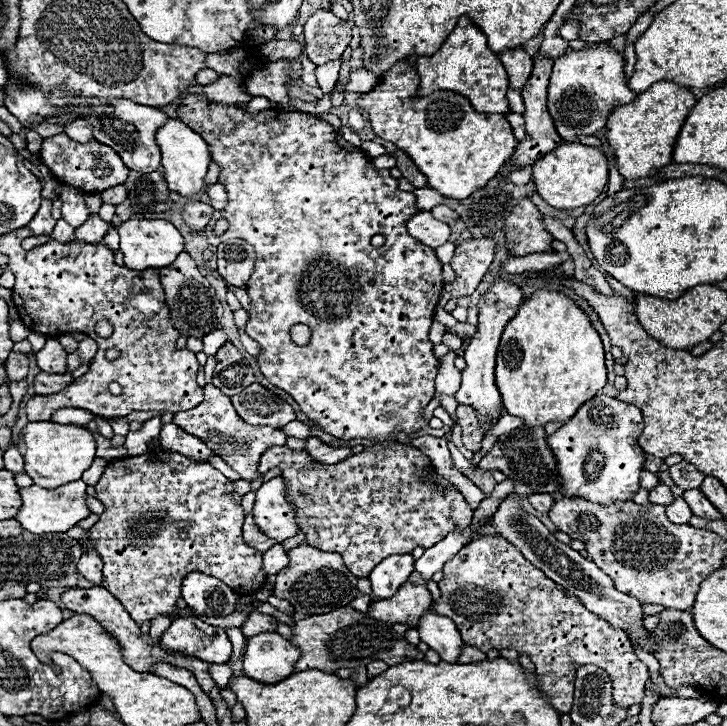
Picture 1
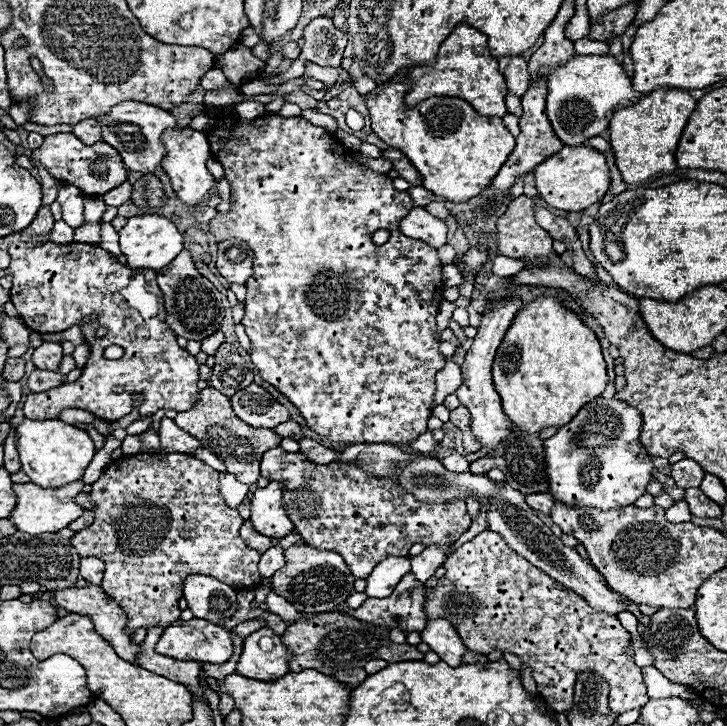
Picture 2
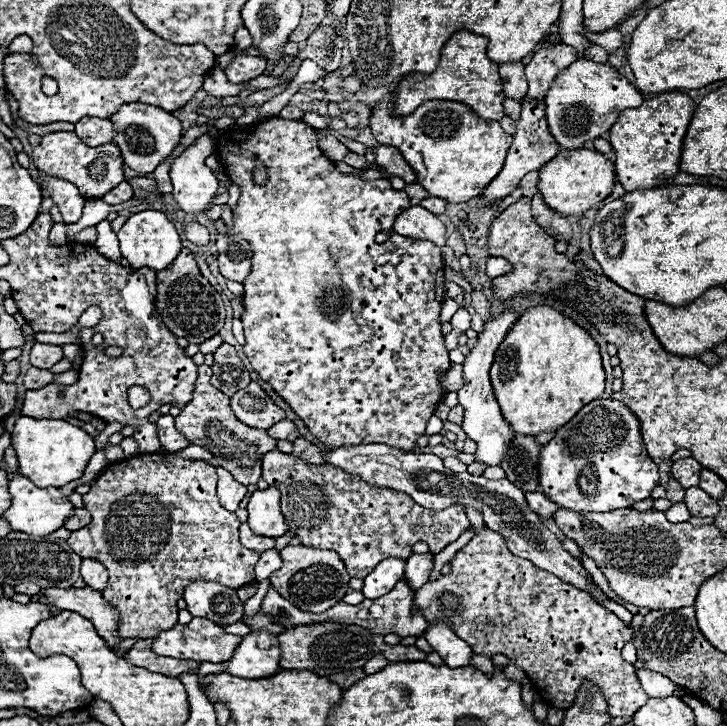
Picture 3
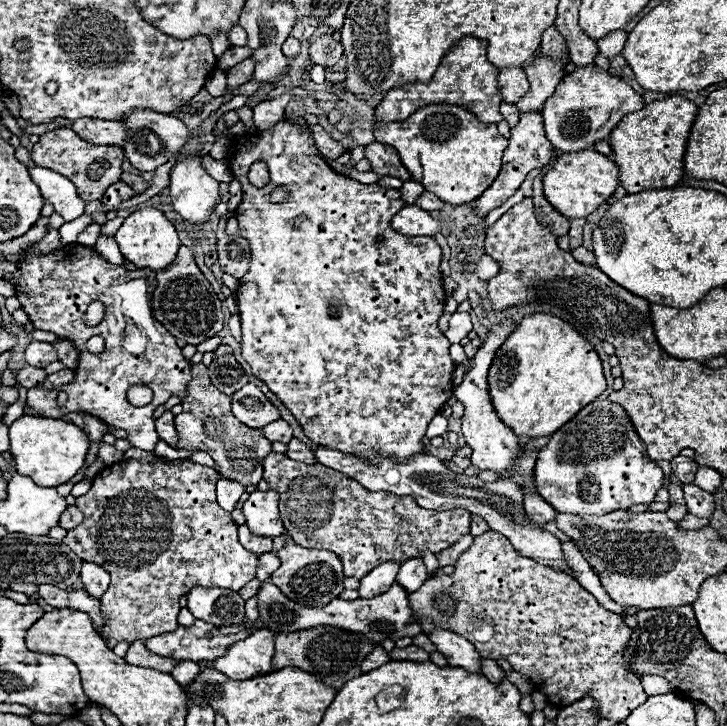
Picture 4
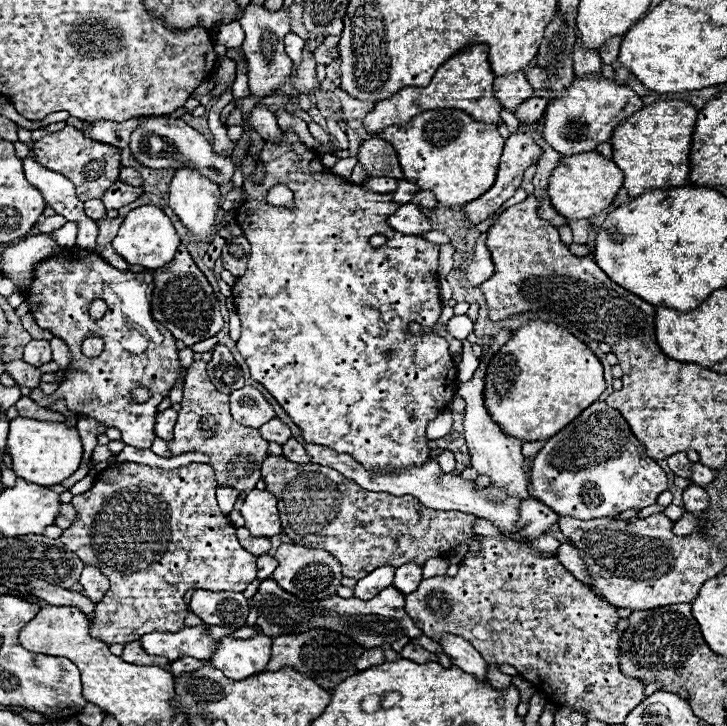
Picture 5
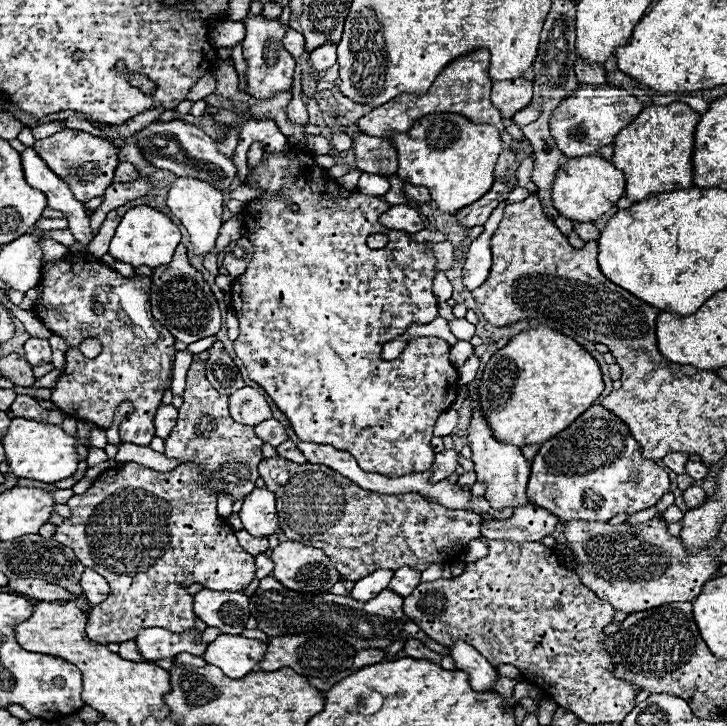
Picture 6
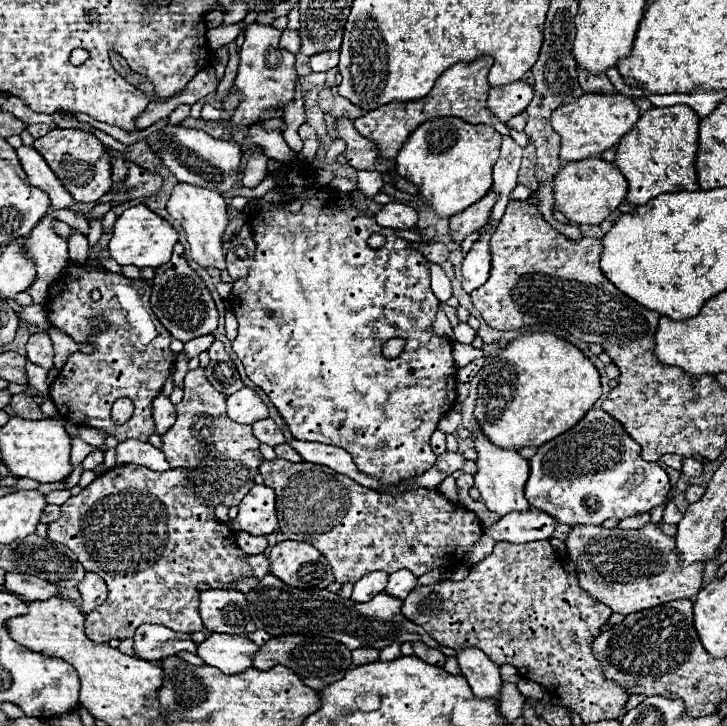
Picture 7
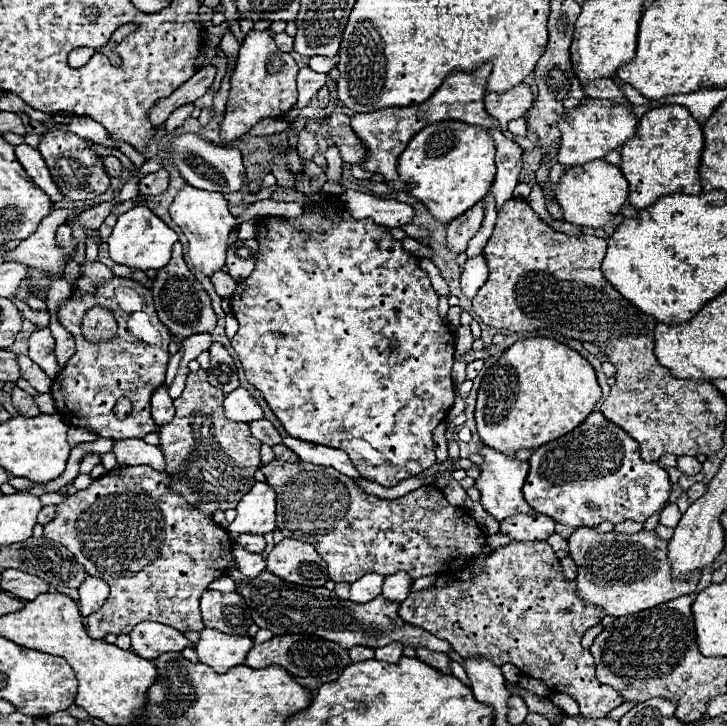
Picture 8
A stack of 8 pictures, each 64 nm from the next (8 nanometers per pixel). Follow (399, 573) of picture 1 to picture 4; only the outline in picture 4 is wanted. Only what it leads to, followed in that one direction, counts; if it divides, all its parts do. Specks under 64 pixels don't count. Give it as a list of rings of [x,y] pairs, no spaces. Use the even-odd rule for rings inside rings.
[[[384,562],[376,566],[368,576],[360,580],[360,598],[364,596],[380,596],[380,592],[388,592],[388,588],[396,582],[400,570],[400,562]]]

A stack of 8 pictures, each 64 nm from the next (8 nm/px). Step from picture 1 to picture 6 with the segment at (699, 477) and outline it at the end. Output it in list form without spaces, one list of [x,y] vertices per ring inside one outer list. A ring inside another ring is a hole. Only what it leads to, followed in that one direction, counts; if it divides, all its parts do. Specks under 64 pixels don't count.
[[[668,454],[664,460],[664,466],[666,468],[670,468],[672,472],[676,472],[676,474],[684,474],[686,472],[686,462],[688,462],[688,454]]]

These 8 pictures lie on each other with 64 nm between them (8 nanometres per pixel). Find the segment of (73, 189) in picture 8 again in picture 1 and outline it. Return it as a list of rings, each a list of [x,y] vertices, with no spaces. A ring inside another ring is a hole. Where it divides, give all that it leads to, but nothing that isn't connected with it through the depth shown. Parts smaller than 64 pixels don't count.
[[[64,134],[44,138],[44,144],[40,148],[40,158],[50,168],[50,172],[54,174],[56,180],[64,182],[66,186],[74,186],[82,192],[102,192],[104,188],[124,184],[126,176],[130,172],[112,148],[108,148],[96,140],[80,144],[80,142],[70,140]]]

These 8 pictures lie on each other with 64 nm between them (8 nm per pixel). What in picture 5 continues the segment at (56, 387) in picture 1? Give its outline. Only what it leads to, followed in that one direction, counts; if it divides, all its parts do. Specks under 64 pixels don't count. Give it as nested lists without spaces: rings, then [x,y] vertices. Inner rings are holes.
[[[24,360],[6,362],[6,372],[16,380],[18,386],[24,386],[24,388],[36,388],[42,378],[42,372],[34,366],[26,364]]]

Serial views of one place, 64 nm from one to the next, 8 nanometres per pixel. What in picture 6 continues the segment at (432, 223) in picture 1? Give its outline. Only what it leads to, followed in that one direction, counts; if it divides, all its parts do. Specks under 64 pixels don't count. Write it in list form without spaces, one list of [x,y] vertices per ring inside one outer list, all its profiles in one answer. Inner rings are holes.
[[[406,204],[392,206],[384,216],[380,216],[380,222],[392,230],[400,230],[400,232],[408,232],[408,234],[424,230],[424,222],[422,222],[418,210],[414,210],[412,206],[406,206]]]

